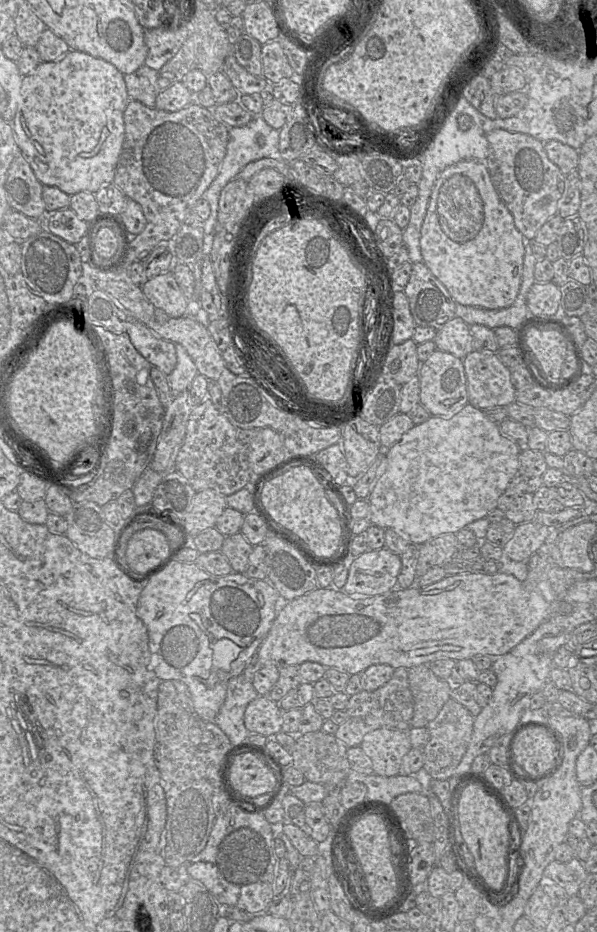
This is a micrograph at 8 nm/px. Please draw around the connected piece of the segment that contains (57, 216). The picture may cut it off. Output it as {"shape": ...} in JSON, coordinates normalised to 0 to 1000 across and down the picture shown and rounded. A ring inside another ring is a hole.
{"shape":[[[117,223],[97,225],[92,229],[79,229],[77,233],[67,236],[74,245],[106,258],[129,262],[149,249],[149,239],[136,236]]]}

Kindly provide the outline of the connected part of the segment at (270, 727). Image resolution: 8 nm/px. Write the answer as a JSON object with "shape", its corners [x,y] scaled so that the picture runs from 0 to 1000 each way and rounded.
{"shape":[[[434,746],[409,764],[409,778],[417,786],[434,786],[456,792],[472,783],[474,762],[449,746]]]}

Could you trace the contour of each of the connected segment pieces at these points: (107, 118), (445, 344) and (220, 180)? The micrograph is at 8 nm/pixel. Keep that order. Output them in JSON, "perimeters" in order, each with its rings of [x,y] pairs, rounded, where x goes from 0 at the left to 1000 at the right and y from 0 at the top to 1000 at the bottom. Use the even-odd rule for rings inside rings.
{"perimeters":[[[[117,53],[102,62],[87,67],[69,65],[55,77],[39,82],[34,108],[23,130],[18,133],[22,134],[34,162],[50,175],[64,193],[72,198],[97,201],[117,210],[132,206],[161,207],[174,198],[186,197],[191,192],[194,175],[208,151],[208,119],[218,107],[211,95],[208,79],[204,79],[189,69],[129,54]]],[[[769,340],[757,341],[732,354],[725,366],[732,374],[752,378],[771,385],[794,377],[787,350]]],[[[425,124],[410,135],[385,137],[379,166],[369,183],[338,210],[338,212],[343,212],[350,217],[353,223],[352,231],[342,238],[342,251],[357,252],[358,256],[367,211],[374,202],[390,193],[415,175],[444,168],[467,168],[467,139],[451,135],[439,124]]]]}

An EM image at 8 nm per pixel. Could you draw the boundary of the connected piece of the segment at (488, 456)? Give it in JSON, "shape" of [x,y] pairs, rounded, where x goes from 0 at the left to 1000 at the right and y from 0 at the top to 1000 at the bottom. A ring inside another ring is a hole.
{"shape":[[[781,433],[755,448],[722,446],[645,484],[648,502],[615,534],[621,562],[657,567],[697,585],[740,573],[764,573],[784,562],[812,556],[832,544],[838,532],[868,510],[873,485],[868,477],[839,464],[836,454],[817,450],[807,440],[789,433]]]}

